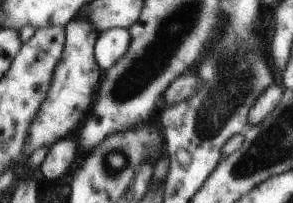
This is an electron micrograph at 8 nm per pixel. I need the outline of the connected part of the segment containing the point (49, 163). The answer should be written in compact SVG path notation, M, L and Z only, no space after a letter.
M63 138L63 140L55 142L55 146L51 146L49 154L45 156L43 164L39 166L39 172L47 180L59 180L59 178L63 178L69 172L75 156L77 156L75 142Z

